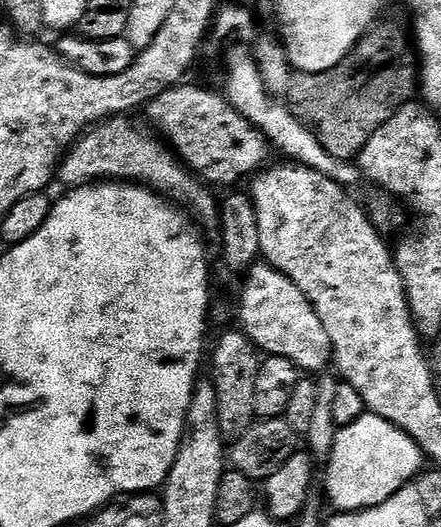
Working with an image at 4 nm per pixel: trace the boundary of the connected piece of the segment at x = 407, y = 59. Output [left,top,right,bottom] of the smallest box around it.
[288,20,420,160]

